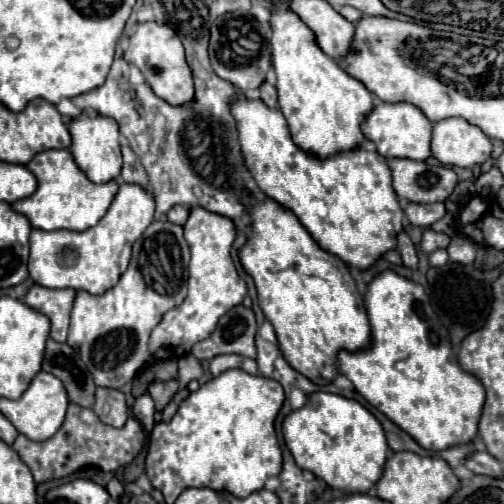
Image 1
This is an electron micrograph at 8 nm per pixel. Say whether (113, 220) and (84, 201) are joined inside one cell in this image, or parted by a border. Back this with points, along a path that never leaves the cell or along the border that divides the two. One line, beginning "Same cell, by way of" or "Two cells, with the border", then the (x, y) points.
Two cells, with the border (57, 230), (85, 231), (97, 225), (98, 221), (108, 212), (110, 205), (112, 205), (112, 201), (114, 201), (114, 197), (118, 193), (120, 181)

